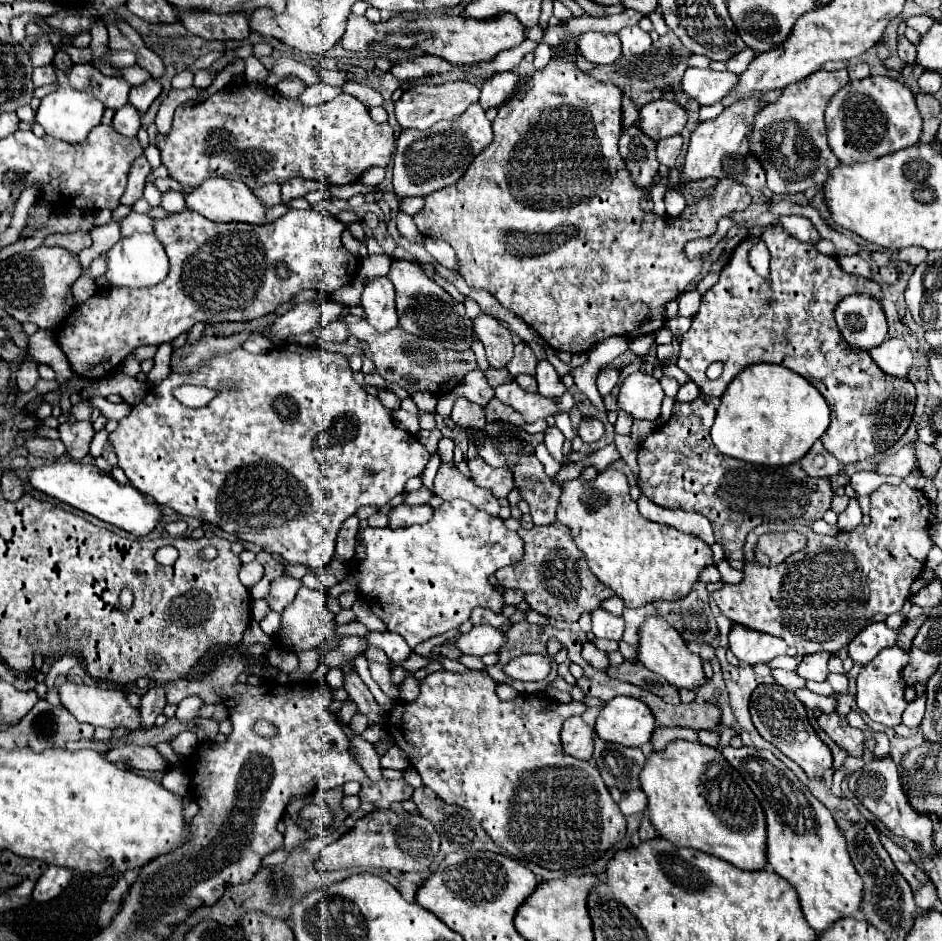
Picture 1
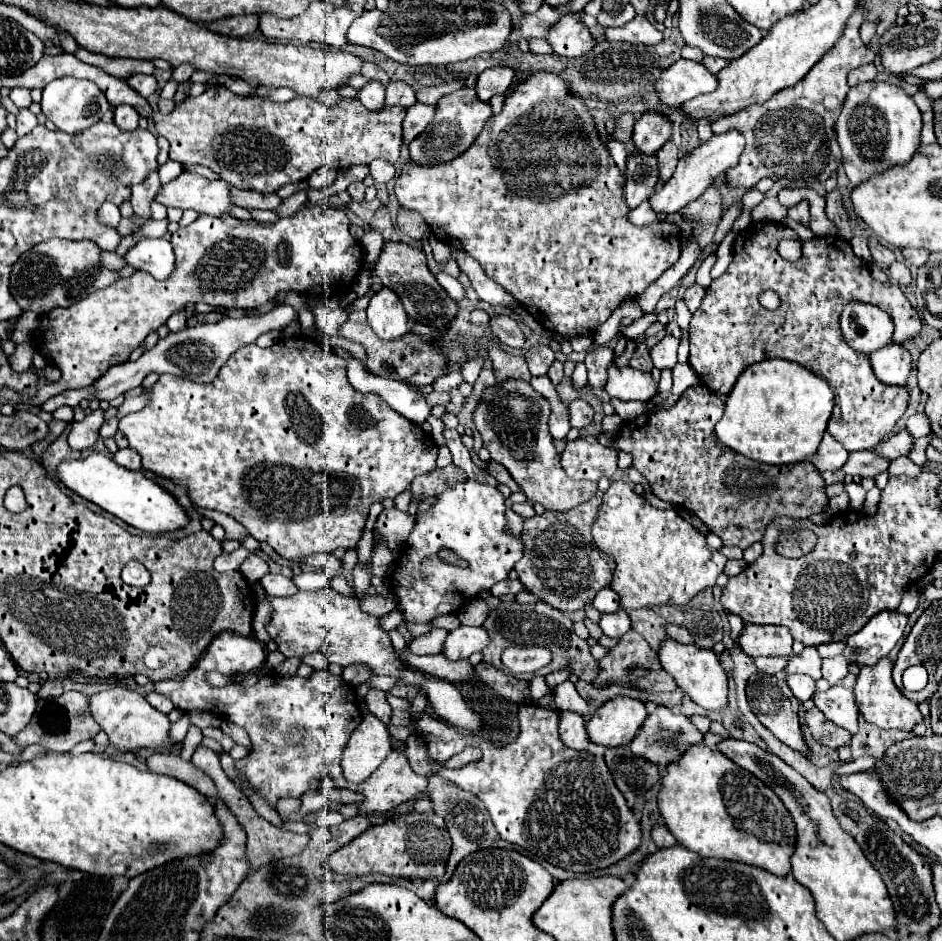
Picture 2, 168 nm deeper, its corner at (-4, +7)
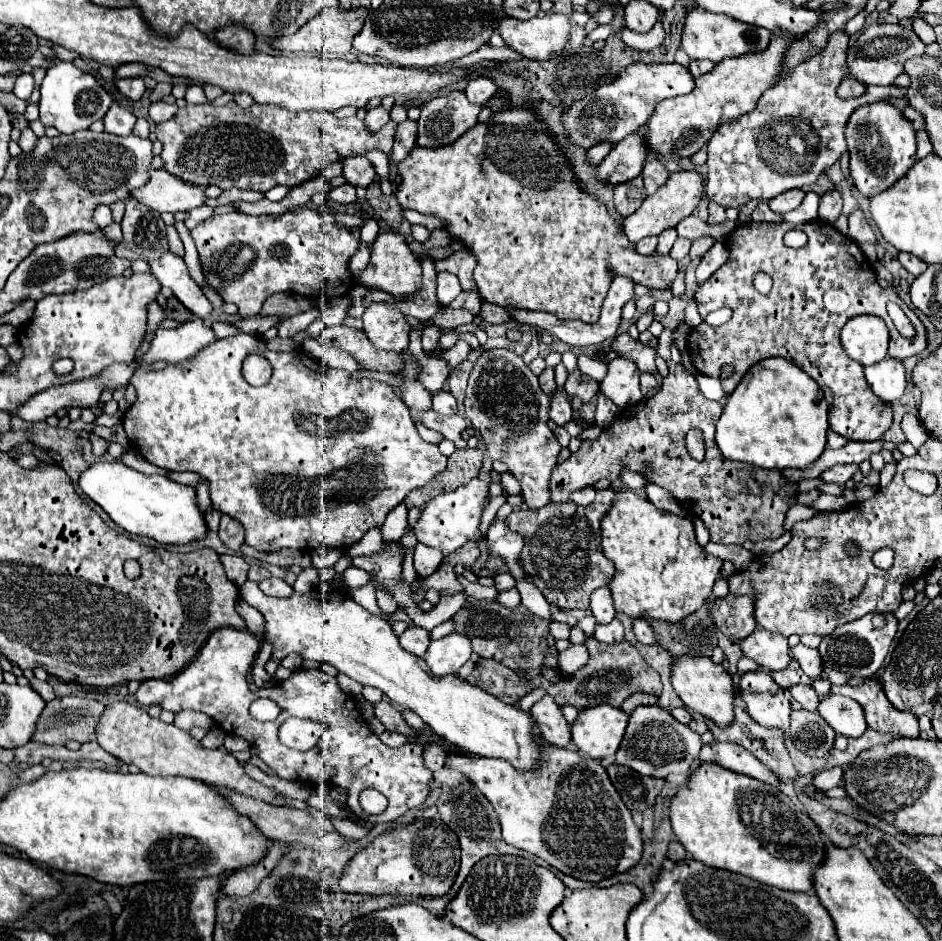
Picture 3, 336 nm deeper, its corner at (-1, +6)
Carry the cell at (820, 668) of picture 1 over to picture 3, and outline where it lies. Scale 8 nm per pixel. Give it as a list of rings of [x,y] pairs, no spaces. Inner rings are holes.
[[[794,660],[788,664],[786,670],[774,672],[774,674],[772,674],[772,680],[774,680],[778,686],[782,686],[784,690],[788,690],[788,688],[794,686],[794,684],[812,684],[812,678],[806,676]]]

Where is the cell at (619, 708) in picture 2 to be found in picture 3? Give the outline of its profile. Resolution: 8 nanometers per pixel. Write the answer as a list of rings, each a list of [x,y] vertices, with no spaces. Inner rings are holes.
[[[608,704],[586,708],[572,722],[572,742],[582,756],[594,760],[614,756],[622,742],[626,722],[628,716],[620,708]]]

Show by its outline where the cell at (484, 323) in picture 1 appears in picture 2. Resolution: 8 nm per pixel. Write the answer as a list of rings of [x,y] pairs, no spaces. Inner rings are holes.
[[[491,315],[489,329],[503,345],[511,349],[521,349],[525,343],[525,335],[511,315]]]

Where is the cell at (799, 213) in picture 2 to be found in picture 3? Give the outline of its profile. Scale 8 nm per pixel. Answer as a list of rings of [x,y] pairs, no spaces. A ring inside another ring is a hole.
[[[792,188],[792,190],[786,190],[782,194],[778,194],[776,198],[772,198],[768,204],[774,212],[780,212],[780,214],[786,214],[790,210],[794,210],[802,200],[804,200],[804,190],[802,188]]]

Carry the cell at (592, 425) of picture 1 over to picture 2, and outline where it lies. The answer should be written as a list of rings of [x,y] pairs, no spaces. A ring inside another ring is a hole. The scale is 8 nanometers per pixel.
[[[575,399],[569,403],[569,417],[571,417],[571,427],[577,427],[577,429],[583,429],[587,427],[591,421],[593,421],[593,407],[587,403],[587,401],[581,401],[581,399]]]

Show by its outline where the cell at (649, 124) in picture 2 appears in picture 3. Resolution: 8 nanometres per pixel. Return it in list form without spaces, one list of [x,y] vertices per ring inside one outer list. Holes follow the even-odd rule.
[[[632,134],[618,142],[610,154],[600,162],[596,180],[608,182],[608,184],[622,184],[630,182],[642,172],[644,160],[646,160],[648,146],[640,134]]]

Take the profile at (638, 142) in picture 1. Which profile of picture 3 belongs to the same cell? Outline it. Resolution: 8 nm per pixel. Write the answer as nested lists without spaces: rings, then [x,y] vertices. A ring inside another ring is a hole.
[[[634,178],[632,182],[624,182],[618,184],[614,188],[614,204],[616,204],[616,212],[626,218],[630,214],[634,214],[636,208],[640,208],[640,204],[644,202],[646,194],[644,194],[644,182],[642,178]]]

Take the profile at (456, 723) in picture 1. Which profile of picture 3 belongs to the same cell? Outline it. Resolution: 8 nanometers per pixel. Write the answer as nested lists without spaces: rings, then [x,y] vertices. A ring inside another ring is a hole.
[[[542,738],[540,744],[544,766],[536,774],[520,774],[504,760],[490,760],[466,754],[450,754],[446,758],[446,766],[464,772],[470,782],[492,802],[502,824],[502,838],[508,844],[526,850],[548,862],[552,868],[558,868],[560,872],[586,882],[600,882],[614,876],[616,872],[628,872],[632,866],[638,864],[642,856],[642,834],[640,828],[634,824],[630,810],[612,786],[608,772],[596,760],[582,758],[578,752],[570,752],[564,748],[552,750],[550,746],[544,746]]]

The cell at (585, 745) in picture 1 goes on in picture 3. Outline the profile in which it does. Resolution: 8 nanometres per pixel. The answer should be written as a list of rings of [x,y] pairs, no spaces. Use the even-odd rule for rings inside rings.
[[[544,696],[540,702],[536,702],[530,710],[530,716],[546,746],[564,748],[572,740],[570,724],[564,720],[560,706],[556,706],[556,702],[552,702],[550,696]]]

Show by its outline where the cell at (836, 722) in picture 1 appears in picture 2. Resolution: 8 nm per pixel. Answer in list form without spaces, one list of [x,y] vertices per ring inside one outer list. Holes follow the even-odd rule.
[[[813,707],[813,709],[807,711],[805,721],[807,721],[813,737],[819,743],[827,745],[827,747],[835,747],[837,749],[837,747],[843,747],[843,745],[849,745],[851,743],[851,733],[847,733],[847,729],[837,727],[831,721],[827,721],[817,707]]]

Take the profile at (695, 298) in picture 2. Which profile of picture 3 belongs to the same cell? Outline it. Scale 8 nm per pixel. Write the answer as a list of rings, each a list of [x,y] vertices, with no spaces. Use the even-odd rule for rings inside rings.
[[[694,299],[690,301],[690,303],[685,308],[684,321],[691,329],[694,329],[702,322],[698,312],[697,304]]]

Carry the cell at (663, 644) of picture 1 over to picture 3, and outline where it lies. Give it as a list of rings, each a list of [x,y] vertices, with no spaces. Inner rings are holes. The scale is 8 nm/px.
[[[682,656],[672,668],[672,686],[688,710],[710,718],[712,722],[716,722],[722,728],[732,724],[734,698],[736,698],[734,682],[732,682],[732,676],[722,666],[714,664],[710,658],[706,658],[706,656],[704,658]]]

